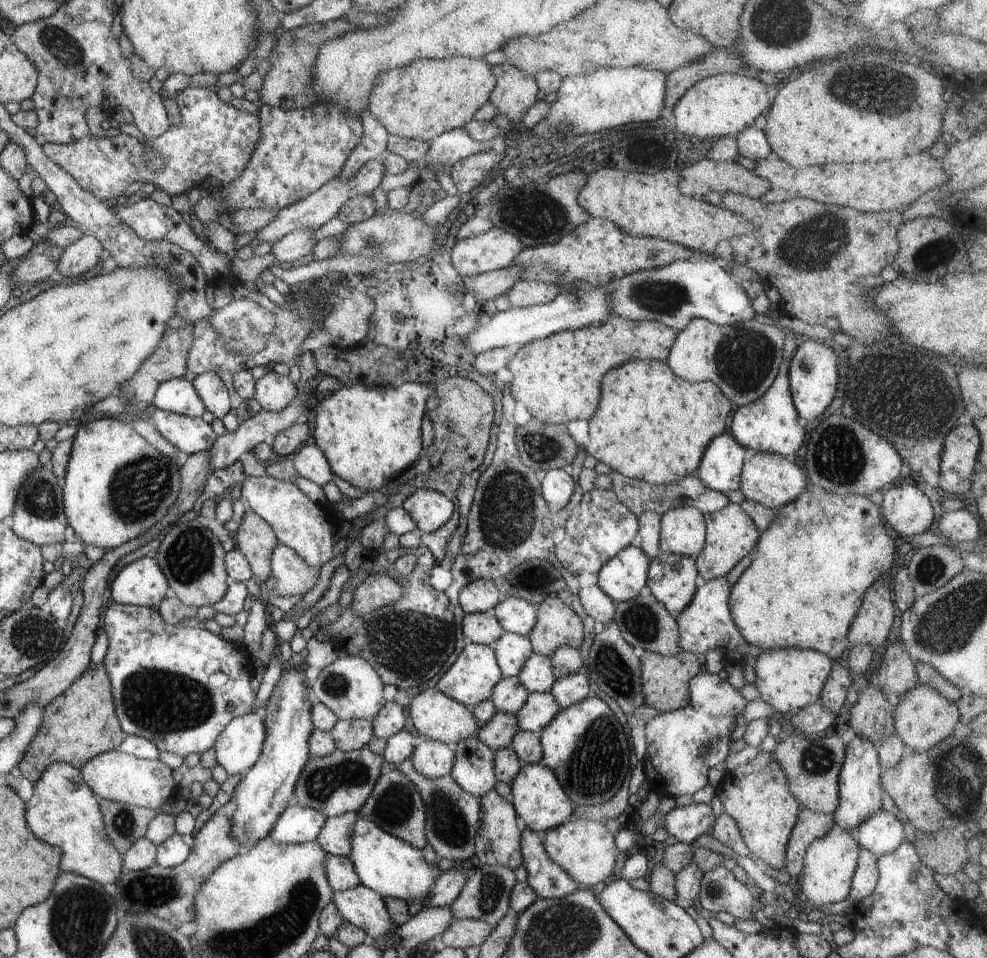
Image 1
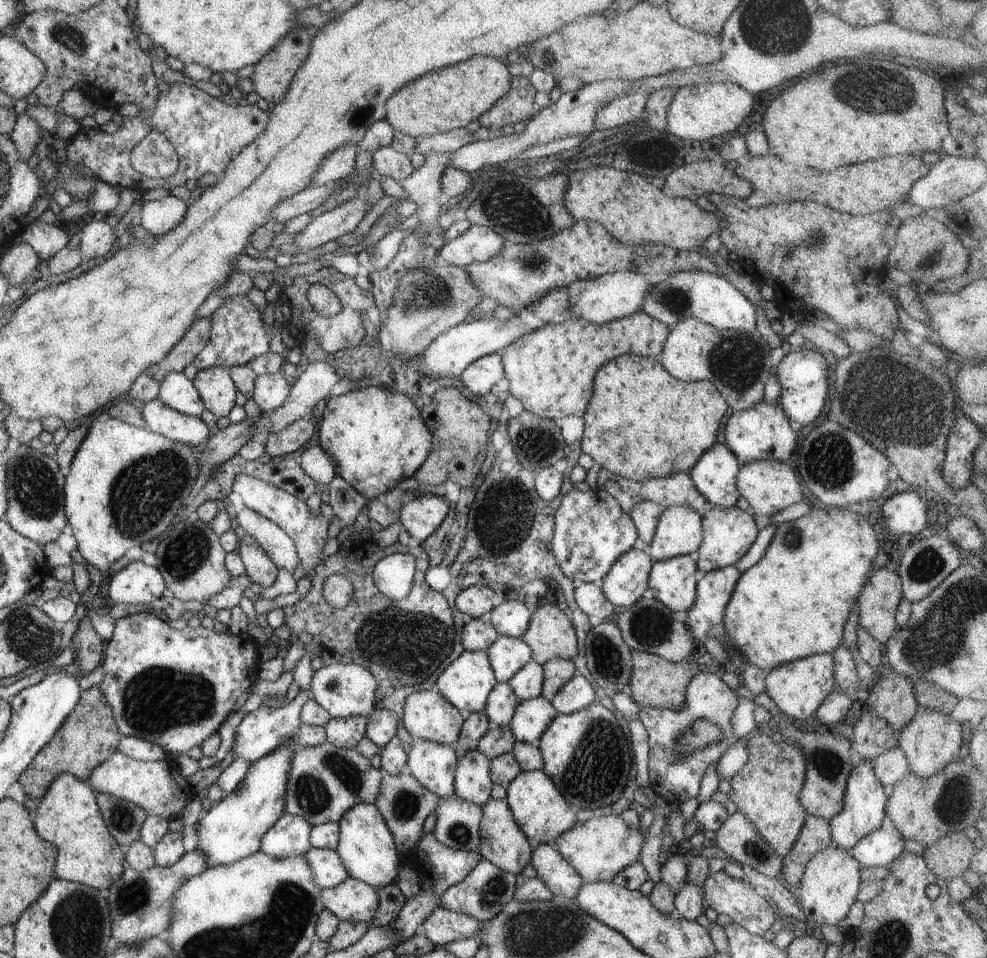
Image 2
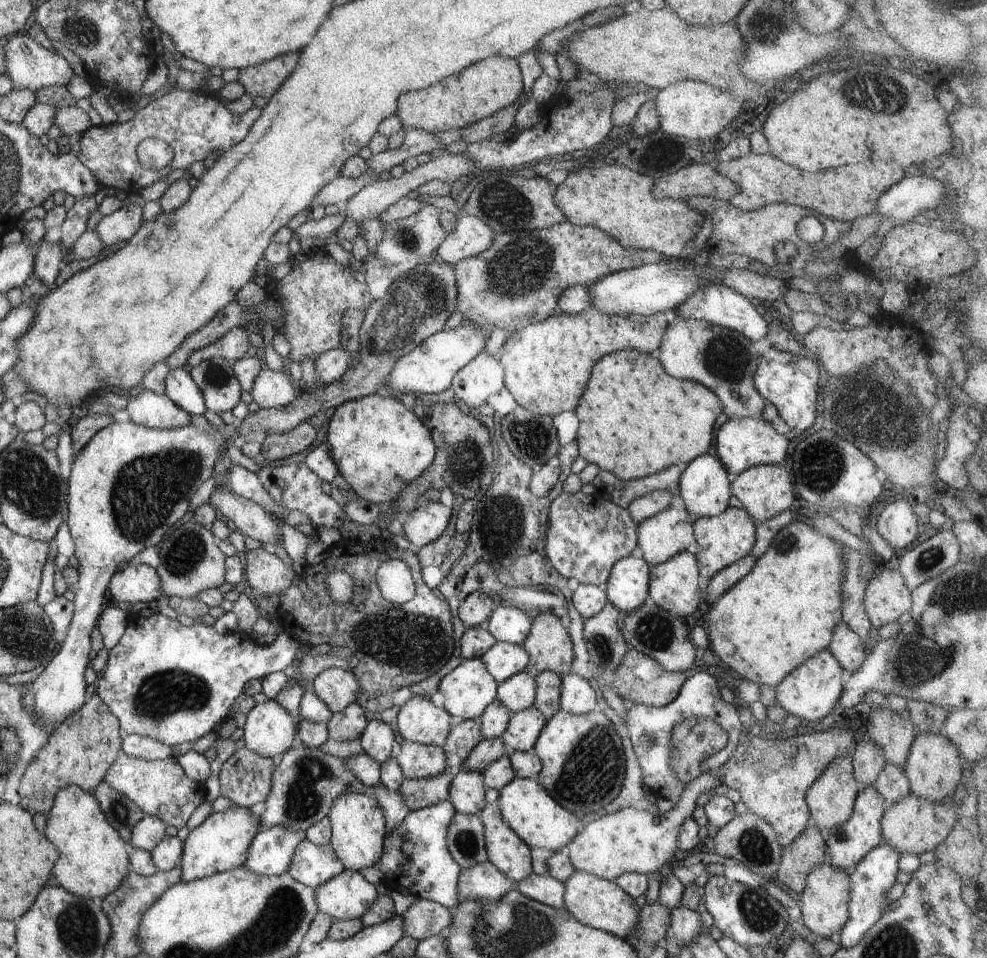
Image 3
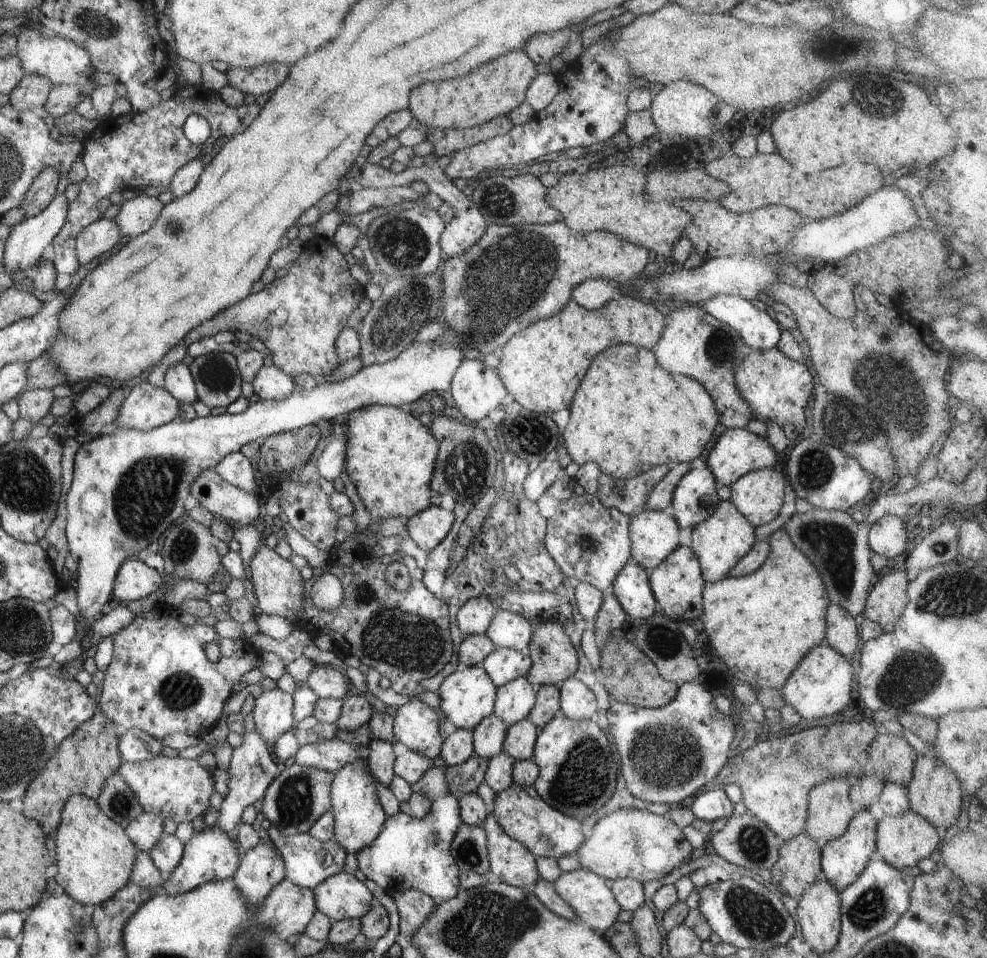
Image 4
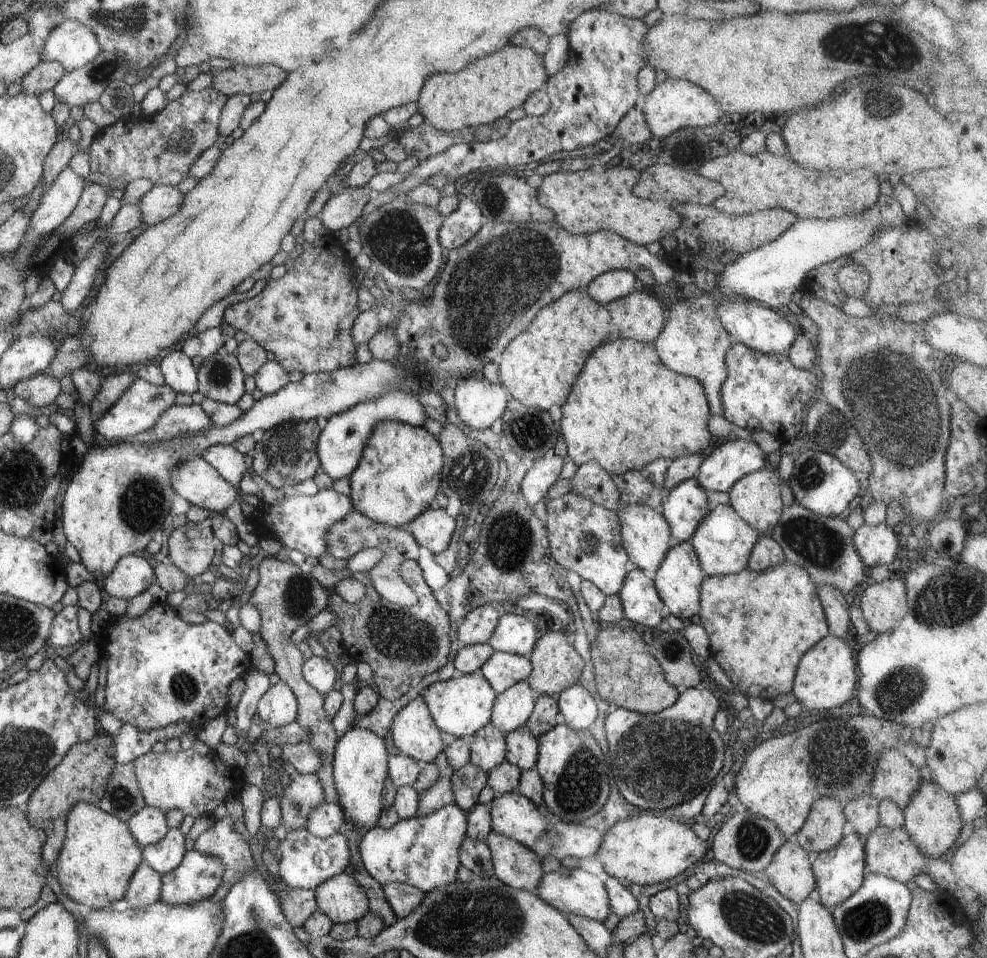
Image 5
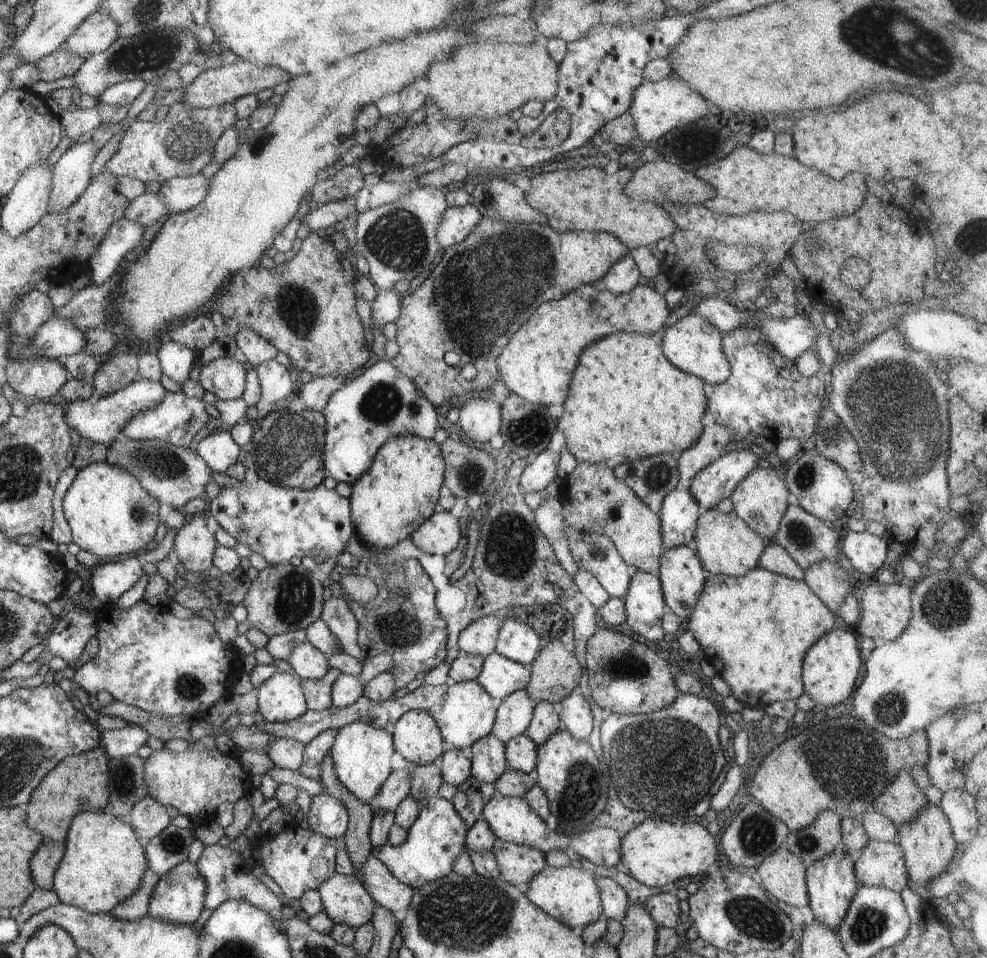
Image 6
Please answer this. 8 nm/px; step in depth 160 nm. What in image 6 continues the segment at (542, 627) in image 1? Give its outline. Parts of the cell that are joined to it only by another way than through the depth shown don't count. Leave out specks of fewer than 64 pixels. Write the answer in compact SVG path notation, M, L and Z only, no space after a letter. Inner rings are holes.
M559 637L540 649L528 667L531 677L525 689L536 703L564 700L578 690L583 671L581 662L566 649Z

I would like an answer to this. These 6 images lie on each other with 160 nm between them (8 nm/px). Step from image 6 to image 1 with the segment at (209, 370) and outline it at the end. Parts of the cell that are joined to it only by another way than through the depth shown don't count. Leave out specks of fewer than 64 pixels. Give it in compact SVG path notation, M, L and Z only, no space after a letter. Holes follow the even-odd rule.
M215 372L202 373L196 375L191 383L207 410L215 414L216 418L221 419L232 410L232 406L230 392L218 375Z

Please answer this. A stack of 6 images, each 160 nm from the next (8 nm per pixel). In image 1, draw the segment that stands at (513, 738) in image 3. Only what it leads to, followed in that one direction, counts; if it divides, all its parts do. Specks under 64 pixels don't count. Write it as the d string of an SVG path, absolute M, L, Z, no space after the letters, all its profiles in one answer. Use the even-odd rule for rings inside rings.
M550 691L533 692L528 695L522 708L516 713L522 731L540 733L543 728L560 712L558 701Z

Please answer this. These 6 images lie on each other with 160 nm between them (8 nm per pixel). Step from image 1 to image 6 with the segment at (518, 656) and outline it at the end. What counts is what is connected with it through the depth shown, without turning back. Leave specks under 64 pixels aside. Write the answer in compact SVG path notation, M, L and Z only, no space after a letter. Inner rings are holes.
M494 652L485 657L482 670L475 679L499 703L514 691L524 689L530 677L528 666Z

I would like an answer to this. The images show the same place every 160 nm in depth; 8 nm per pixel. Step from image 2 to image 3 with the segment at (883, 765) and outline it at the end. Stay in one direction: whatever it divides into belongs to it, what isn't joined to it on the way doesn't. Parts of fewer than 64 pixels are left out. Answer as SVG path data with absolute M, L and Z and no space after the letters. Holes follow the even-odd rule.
M886 763L873 785L879 793L887 800L888 805L898 802L911 792L908 777L901 766Z

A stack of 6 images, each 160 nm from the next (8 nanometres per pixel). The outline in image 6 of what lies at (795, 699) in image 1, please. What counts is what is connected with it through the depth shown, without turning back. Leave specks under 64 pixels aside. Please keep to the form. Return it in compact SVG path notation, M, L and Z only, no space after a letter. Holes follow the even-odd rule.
M840 628L827 632L821 639L818 639L803 658L802 682L804 690L816 705L837 706L844 702L856 686L856 678L860 674L862 652L859 646L859 637L852 630Z

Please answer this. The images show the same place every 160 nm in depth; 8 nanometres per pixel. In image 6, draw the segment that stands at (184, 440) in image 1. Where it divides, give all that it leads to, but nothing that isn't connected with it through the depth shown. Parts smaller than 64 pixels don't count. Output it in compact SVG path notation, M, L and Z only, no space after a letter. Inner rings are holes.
M138 378L133 383L125 386L107 397L93 401L77 399L72 402L63 403L65 406L65 420L71 432L92 440L92 442L112 446L116 443L116 436L142 411L150 411L162 402L167 394L166 389L160 381L151 381Z

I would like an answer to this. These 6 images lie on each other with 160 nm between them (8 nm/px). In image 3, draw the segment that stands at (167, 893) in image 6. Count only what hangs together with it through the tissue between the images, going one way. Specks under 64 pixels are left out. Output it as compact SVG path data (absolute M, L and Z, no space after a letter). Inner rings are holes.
M231 804L228 810L211 813L202 824L189 831L183 841L181 880L193 881L221 873L247 861L252 839L262 829L261 818L242 805Z

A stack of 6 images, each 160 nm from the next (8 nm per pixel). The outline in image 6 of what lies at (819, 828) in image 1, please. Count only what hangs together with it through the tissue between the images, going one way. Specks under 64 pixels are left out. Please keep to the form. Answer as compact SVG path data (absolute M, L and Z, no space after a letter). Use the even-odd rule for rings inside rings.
M782 846L758 865L754 875L774 898L802 908L809 904L806 869L797 854Z

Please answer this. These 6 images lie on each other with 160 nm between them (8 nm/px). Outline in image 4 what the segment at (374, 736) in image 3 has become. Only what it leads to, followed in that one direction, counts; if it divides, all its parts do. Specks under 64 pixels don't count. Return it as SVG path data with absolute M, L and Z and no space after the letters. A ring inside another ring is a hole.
M372 737L366 750L365 762L371 774L386 786L389 786L395 775L393 769L395 756L392 746L389 740Z

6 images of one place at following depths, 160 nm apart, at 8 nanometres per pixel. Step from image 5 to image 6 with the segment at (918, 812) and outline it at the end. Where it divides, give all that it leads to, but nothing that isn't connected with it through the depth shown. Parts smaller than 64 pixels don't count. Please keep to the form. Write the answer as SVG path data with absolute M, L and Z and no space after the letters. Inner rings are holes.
M930 802L926 803L914 820L906 821L897 827L896 841L902 847L909 878L922 886L926 886L928 881L938 878L946 870L958 848L948 817L940 805Z

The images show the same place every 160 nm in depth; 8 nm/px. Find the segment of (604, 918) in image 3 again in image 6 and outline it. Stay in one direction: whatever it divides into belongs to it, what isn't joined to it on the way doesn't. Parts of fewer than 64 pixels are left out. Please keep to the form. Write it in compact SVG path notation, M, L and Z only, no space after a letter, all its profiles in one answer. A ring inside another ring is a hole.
M546 865L530 881L524 893L530 902L571 929L575 926L587 927L603 917L601 896L595 877L593 873L588 873L587 868L579 869L573 865L552 868Z

